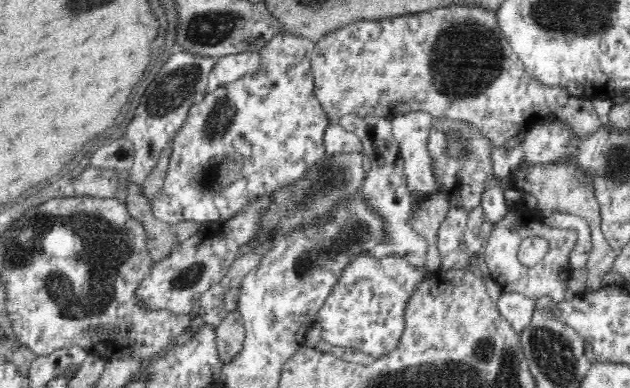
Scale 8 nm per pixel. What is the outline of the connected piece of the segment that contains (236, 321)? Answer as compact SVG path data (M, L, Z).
M239 308L230 310L225 321L216 327L218 351L220 351L220 357L225 363L232 360L232 357L240 352L245 337L244 329L242 313L240 313Z

